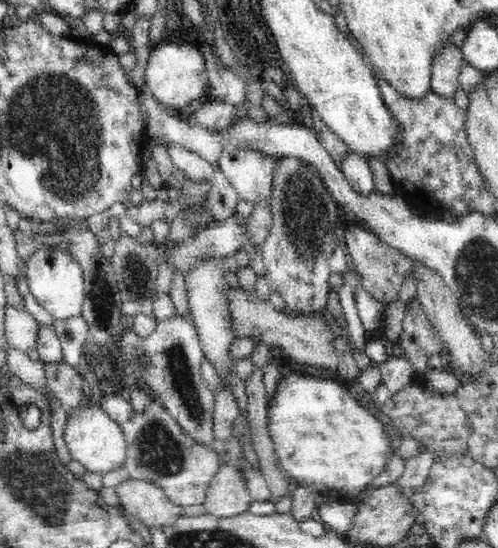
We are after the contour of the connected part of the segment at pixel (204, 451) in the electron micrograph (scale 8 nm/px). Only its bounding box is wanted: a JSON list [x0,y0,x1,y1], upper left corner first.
[100,393,218,507]

